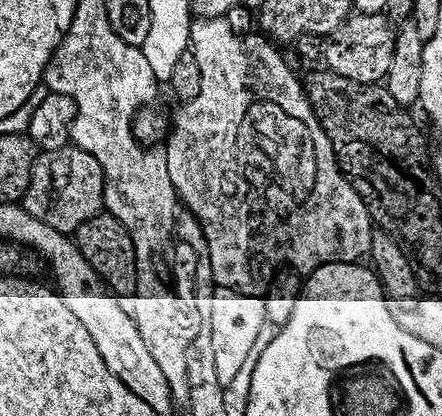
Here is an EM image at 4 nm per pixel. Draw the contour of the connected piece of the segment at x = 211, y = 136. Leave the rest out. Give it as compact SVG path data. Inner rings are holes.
M223 17L197 18L192 25L190 54L194 61L198 61L198 69L202 73L202 89L198 89L198 97L194 97L194 101L177 106L176 116L170 119L170 130L166 135L168 147L163 148L166 169L170 169L170 181L179 202L187 207L204 230L215 286L247 295L263 296L272 286L278 272L284 268L296 273L311 273L322 265L363 260L368 255L374 230L368 206L364 204L362 197L358 197L358 193L348 182L348 176L336 163L332 144L304 93L303 82L299 78L296 80L295 73L288 68L287 61L276 50L277 46L263 34L234 33L234 29L230 29ZM274 99L278 99L278 103L286 103L286 107L290 107L294 115L302 115L302 119L306 119L306 135L312 145L314 171L310 185L302 191L298 189L298 181L292 179L290 173L284 177L274 169L262 183L254 181L248 173L246 155L258 155L258 163L262 163L262 167L266 163L280 163L276 161L276 157L268 155L264 147L260 147L260 143L258 153L246 153L242 137L244 121L254 107L272 105L280 109L278 103L270 103Z

